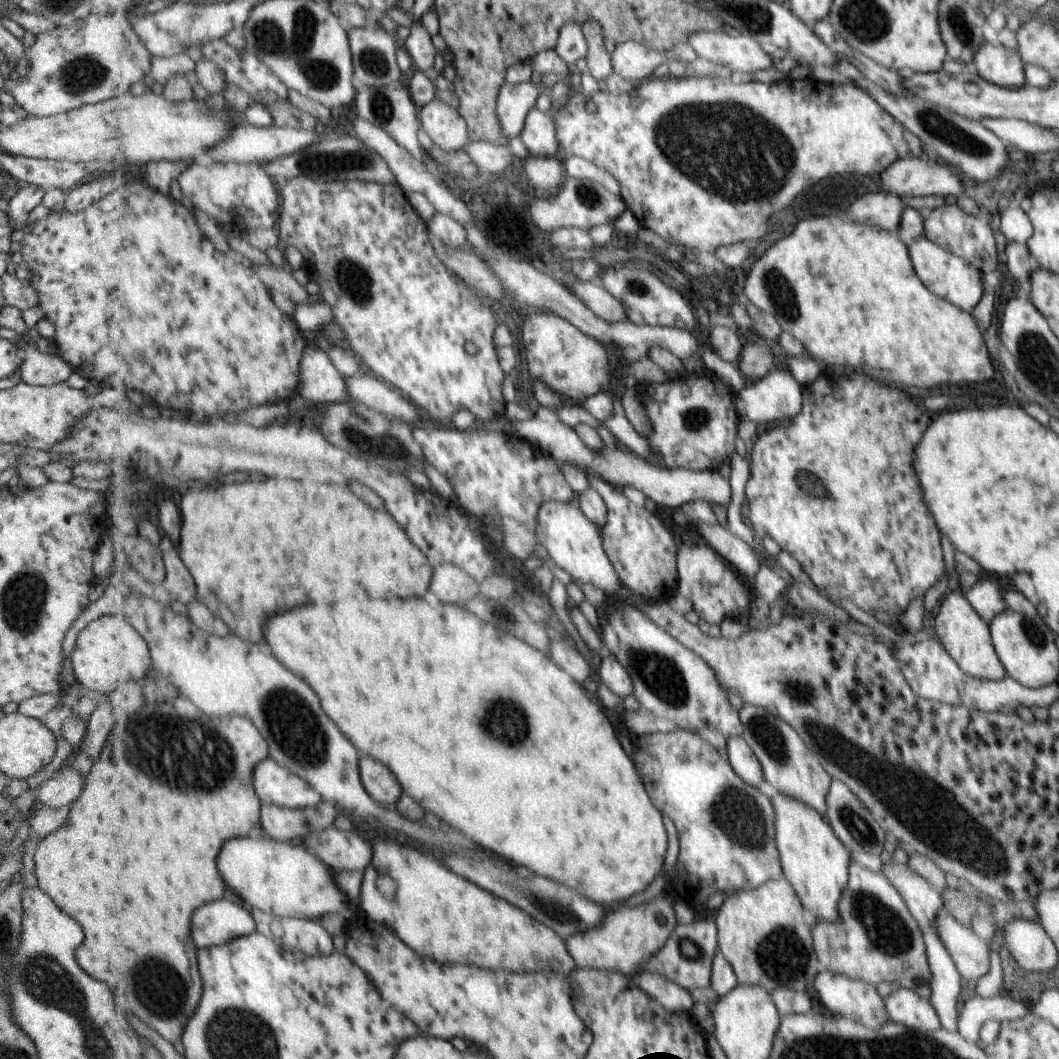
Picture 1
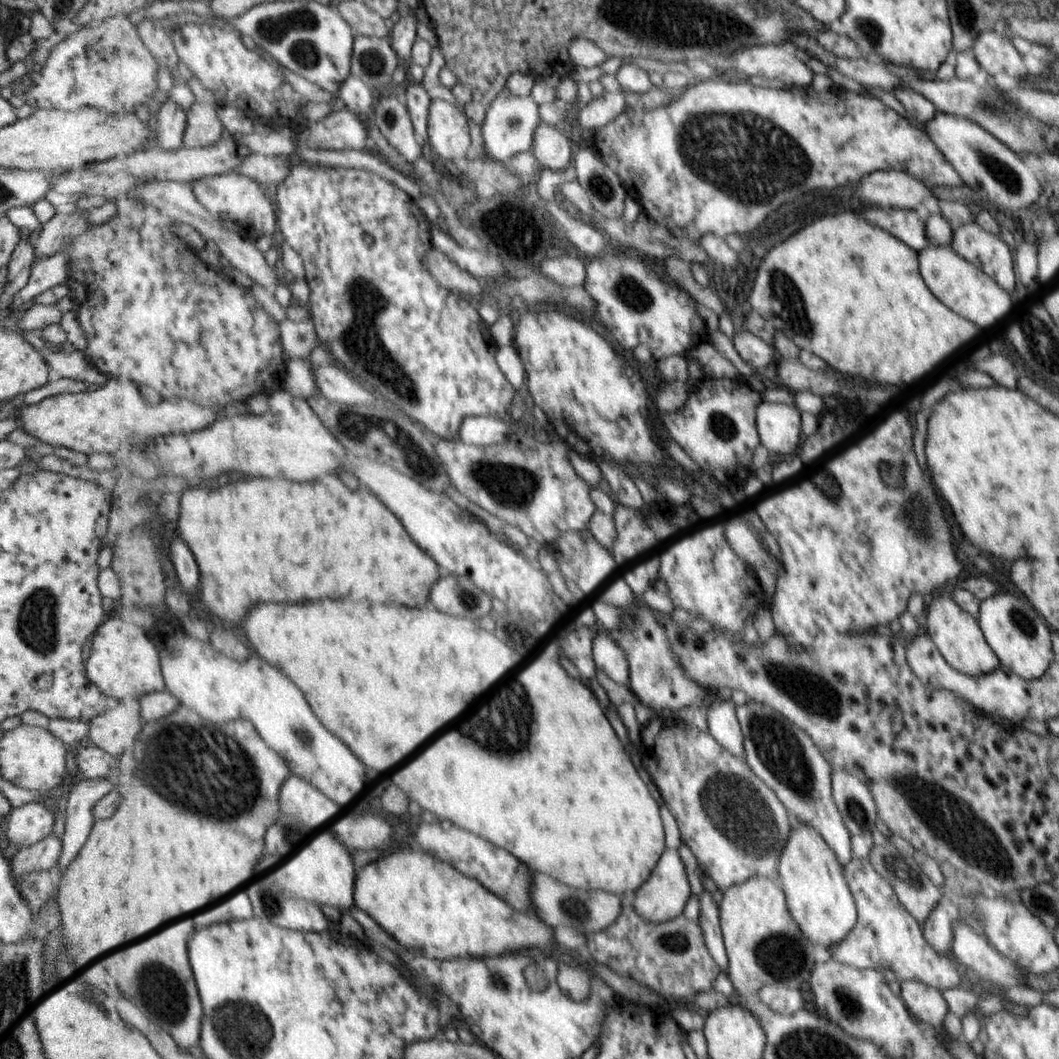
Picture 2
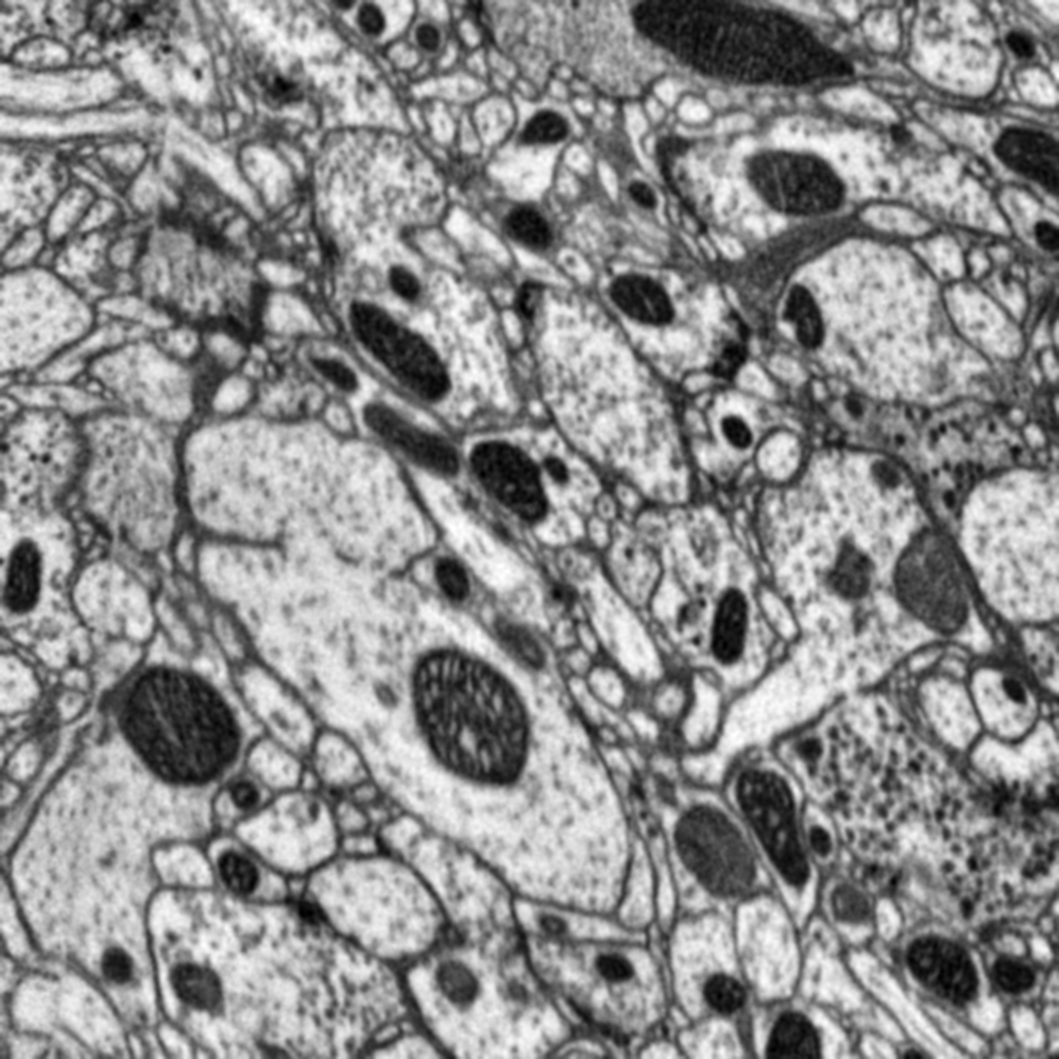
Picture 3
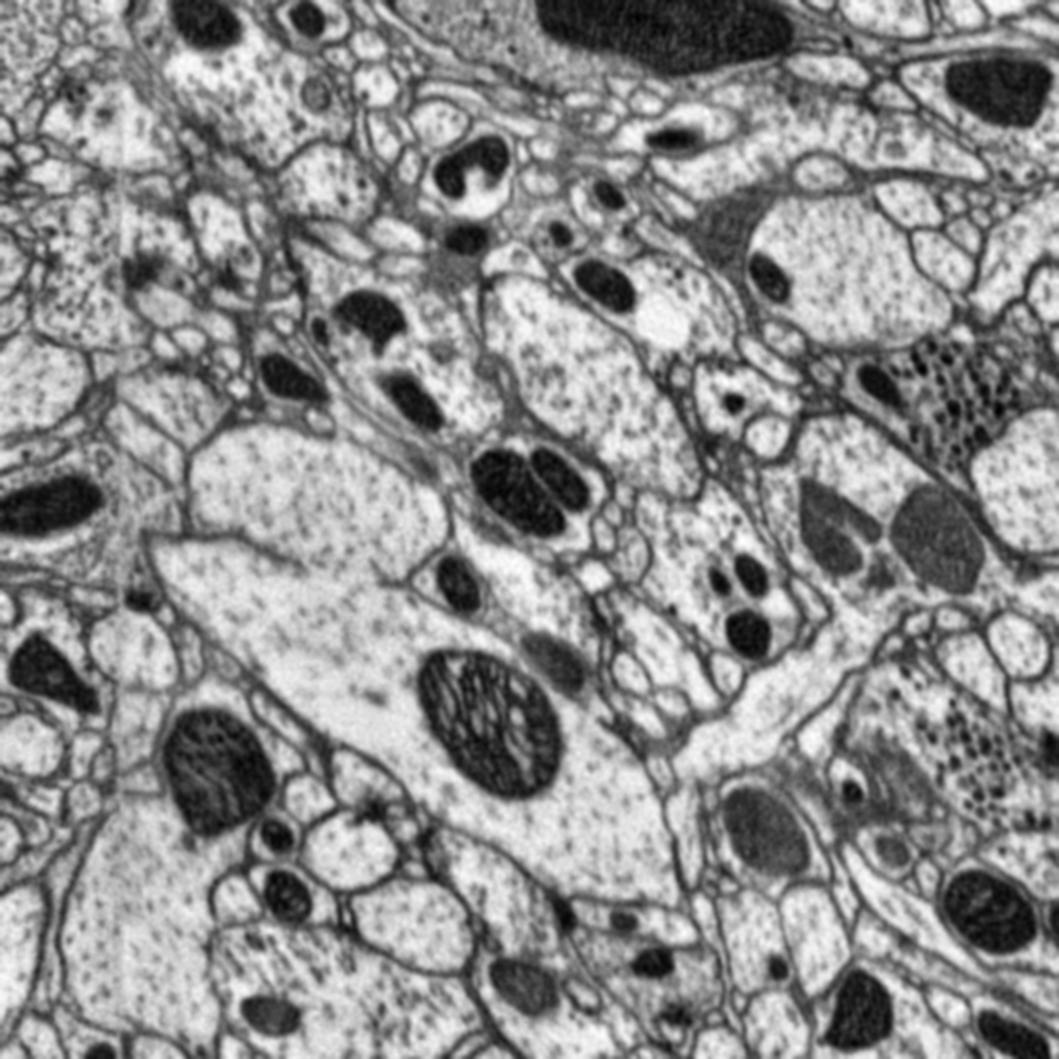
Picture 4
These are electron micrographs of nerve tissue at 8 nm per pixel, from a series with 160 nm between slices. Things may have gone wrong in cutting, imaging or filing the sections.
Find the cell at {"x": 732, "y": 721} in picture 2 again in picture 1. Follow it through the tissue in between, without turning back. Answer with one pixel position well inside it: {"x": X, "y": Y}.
{"x": 748, "y": 766}

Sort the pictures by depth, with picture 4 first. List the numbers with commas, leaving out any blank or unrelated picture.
4, 3, 2, 1

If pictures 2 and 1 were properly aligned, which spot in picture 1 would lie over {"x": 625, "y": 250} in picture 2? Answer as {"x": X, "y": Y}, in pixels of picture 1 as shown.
{"x": 621, "y": 245}

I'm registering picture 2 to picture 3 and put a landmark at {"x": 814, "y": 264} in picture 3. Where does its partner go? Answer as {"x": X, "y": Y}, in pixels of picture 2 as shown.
{"x": 785, "y": 239}

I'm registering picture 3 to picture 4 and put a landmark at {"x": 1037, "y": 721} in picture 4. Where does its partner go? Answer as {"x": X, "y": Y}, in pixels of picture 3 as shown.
{"x": 1010, "y": 781}

